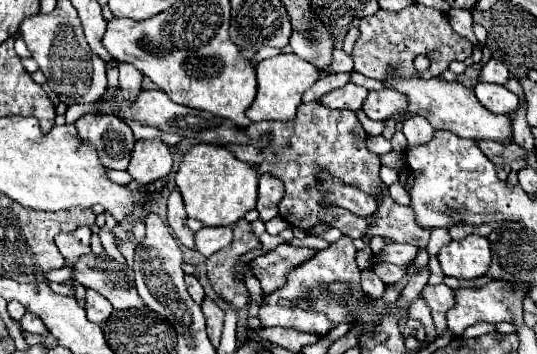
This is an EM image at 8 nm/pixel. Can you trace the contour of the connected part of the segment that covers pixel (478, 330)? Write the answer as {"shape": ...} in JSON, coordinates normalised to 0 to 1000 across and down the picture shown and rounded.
{"shape":[[[883,915],[875,927],[864,932],[864,955],[890,955],[890,949],[901,949],[901,944],[916,944],[924,932],[920,915]]]}

